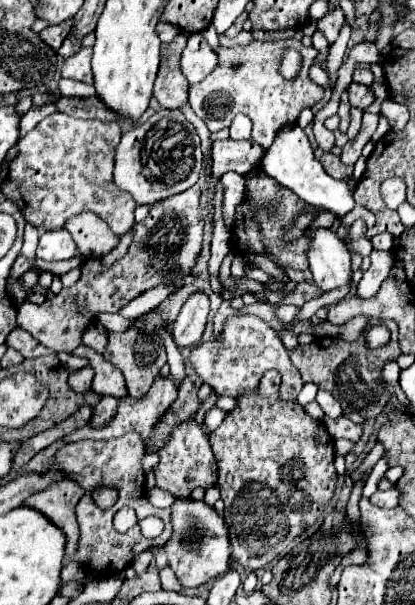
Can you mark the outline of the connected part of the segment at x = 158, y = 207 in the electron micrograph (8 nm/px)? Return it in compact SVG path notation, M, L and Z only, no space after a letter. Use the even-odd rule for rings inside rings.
M194 184L186 192L162 200L162 204L154 204L148 216L134 224L132 244L124 258L114 262L112 266L104 266L102 258L88 258L82 264L80 280L64 288L54 300L46 300L44 304L24 302L18 310L18 324L28 334L32 334L40 344L54 352L74 352L82 344L82 332L96 322L100 312L116 314L136 296L166 284L180 286L182 278L192 274L196 266L196 258L202 250L202 234L204 234L204 218L200 208L202 188ZM174 274L174 282L168 282L168 276Z

